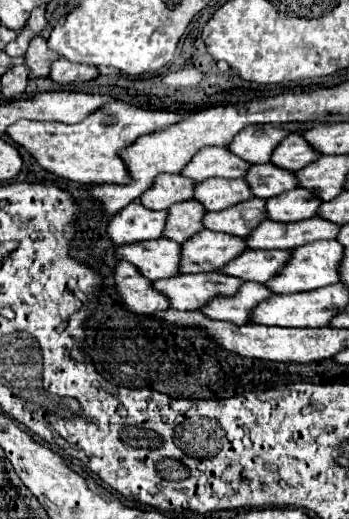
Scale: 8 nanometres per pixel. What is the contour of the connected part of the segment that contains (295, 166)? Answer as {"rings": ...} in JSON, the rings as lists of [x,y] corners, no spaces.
{"rings":[[[290,134],[282,140],[282,144],[278,144],[278,148],[272,152],[270,162],[286,168],[286,170],[302,170],[306,164],[318,160],[318,150],[314,150],[300,134]]]}

